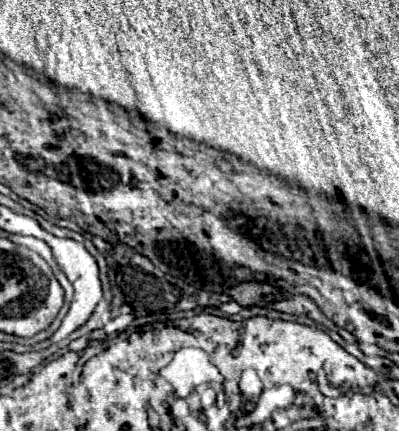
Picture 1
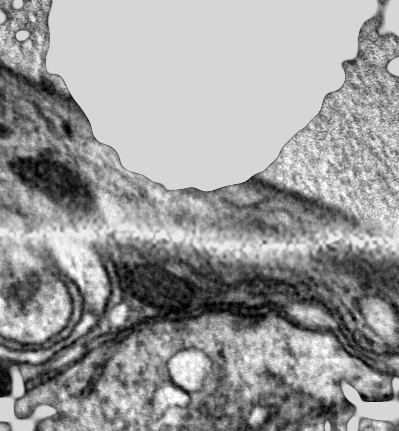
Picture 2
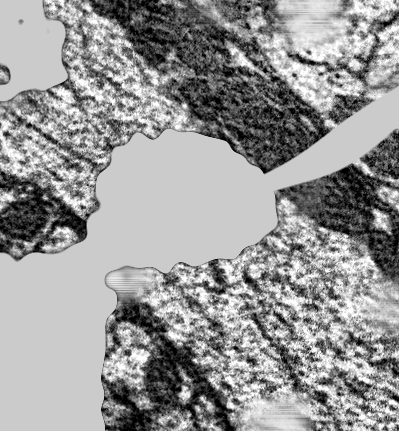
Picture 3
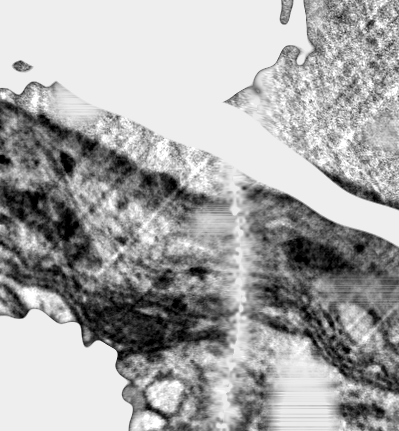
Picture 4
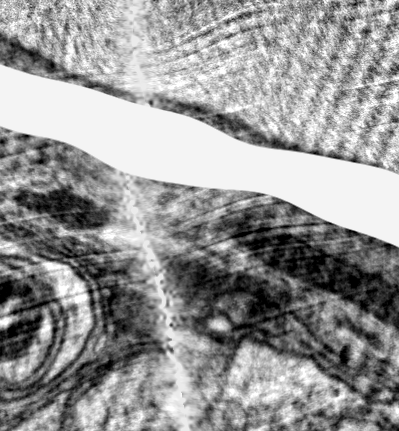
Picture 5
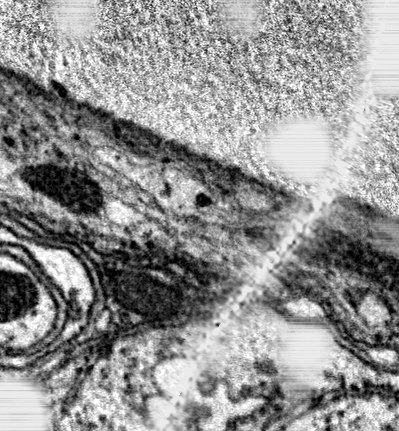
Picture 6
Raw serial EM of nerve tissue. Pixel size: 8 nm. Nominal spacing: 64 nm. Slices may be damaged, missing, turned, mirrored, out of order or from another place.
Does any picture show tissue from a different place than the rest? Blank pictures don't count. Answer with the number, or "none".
3

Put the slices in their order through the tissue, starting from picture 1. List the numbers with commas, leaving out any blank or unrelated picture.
1, 5, 6, 2, 4

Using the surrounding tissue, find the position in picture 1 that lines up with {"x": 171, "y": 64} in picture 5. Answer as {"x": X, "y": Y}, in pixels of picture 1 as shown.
{"x": 170, "y": 82}

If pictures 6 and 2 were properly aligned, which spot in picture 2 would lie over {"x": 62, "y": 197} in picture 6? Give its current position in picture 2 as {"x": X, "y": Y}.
{"x": 53, "y": 190}

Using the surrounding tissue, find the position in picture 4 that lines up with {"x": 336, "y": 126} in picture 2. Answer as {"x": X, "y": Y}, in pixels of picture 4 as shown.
{"x": 356, "y": 105}

